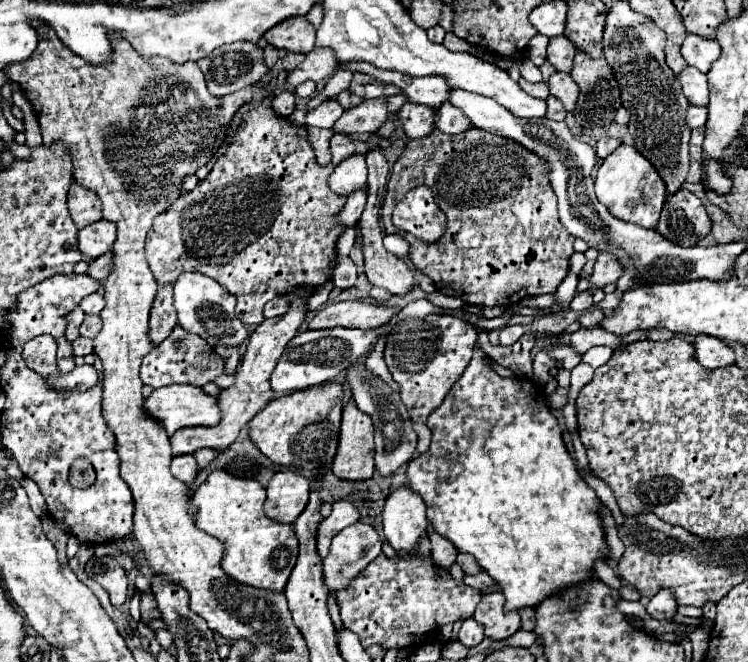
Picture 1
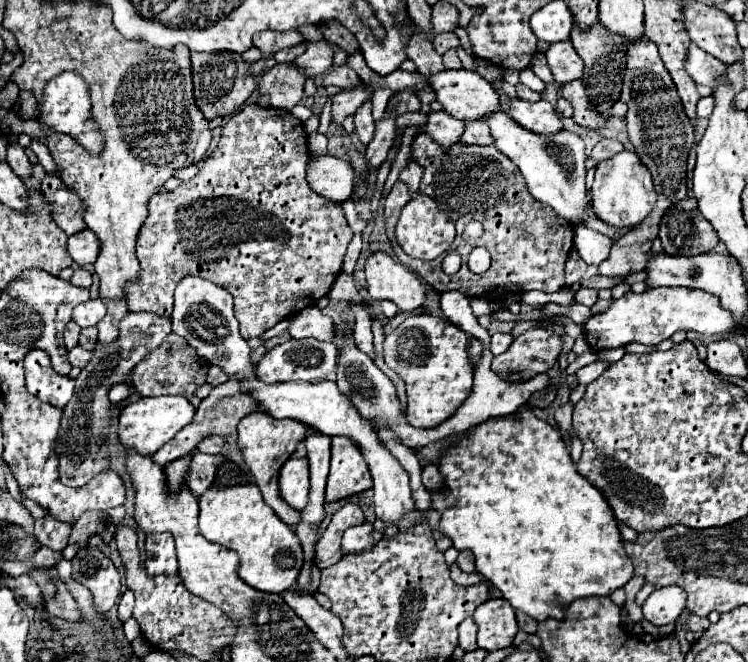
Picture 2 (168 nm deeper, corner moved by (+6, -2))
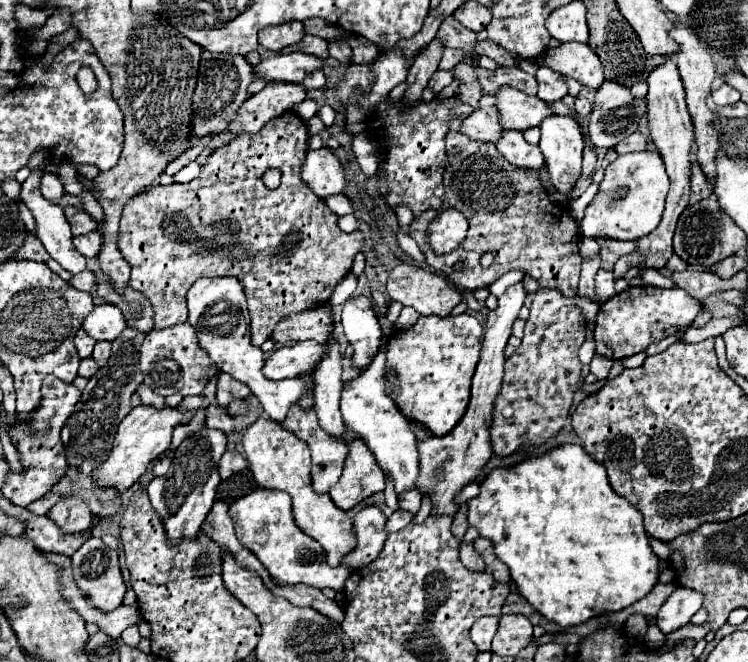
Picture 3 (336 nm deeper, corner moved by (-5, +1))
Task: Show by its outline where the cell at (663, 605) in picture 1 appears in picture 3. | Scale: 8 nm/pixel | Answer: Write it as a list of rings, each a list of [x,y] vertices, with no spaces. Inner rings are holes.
[[[678,588],[674,590],[664,606],[660,608],[656,616],[656,626],[664,632],[670,634],[686,624],[690,624],[692,616],[700,610],[702,606],[702,594],[692,590],[692,588]]]

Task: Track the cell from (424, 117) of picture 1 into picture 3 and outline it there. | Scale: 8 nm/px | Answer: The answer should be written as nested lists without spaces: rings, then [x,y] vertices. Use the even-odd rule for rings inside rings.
[[[476,108],[468,118],[462,122],[462,134],[472,140],[482,142],[496,142],[500,138],[500,112],[496,108]]]

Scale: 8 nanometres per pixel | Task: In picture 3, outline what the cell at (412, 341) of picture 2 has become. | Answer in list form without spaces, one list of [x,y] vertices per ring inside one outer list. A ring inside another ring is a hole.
[[[420,316],[412,328],[398,330],[390,336],[386,346],[384,388],[410,422],[426,426],[434,436],[444,436],[466,412],[470,402],[468,390],[480,358],[480,346],[482,326],[474,316]],[[390,372],[396,374],[396,384],[388,380]]]

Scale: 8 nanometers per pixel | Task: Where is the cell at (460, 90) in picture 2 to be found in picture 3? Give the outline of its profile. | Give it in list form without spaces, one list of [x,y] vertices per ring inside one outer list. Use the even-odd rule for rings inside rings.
[[[502,88],[498,98],[498,110],[500,110],[500,122],[508,130],[528,130],[534,126],[540,126],[540,122],[548,116],[552,116],[552,108],[546,102],[540,102],[536,96],[526,96],[520,90]]]

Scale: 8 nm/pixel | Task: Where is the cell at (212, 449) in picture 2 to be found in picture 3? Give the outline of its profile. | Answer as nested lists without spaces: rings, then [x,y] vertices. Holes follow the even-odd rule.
[[[210,404],[206,408],[206,426],[208,428],[218,428],[222,430],[224,434],[230,434],[234,430],[234,424],[232,424],[232,418],[228,416],[228,412],[218,406],[218,404]]]

